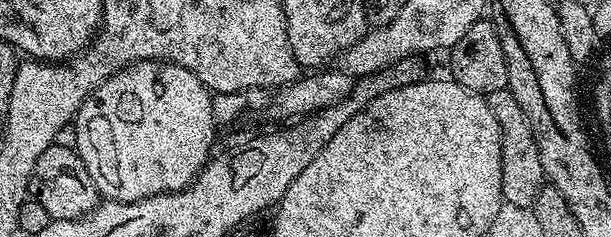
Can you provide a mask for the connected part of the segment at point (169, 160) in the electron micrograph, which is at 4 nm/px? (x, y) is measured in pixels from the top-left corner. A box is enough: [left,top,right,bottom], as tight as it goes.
[73,61,217,201]

